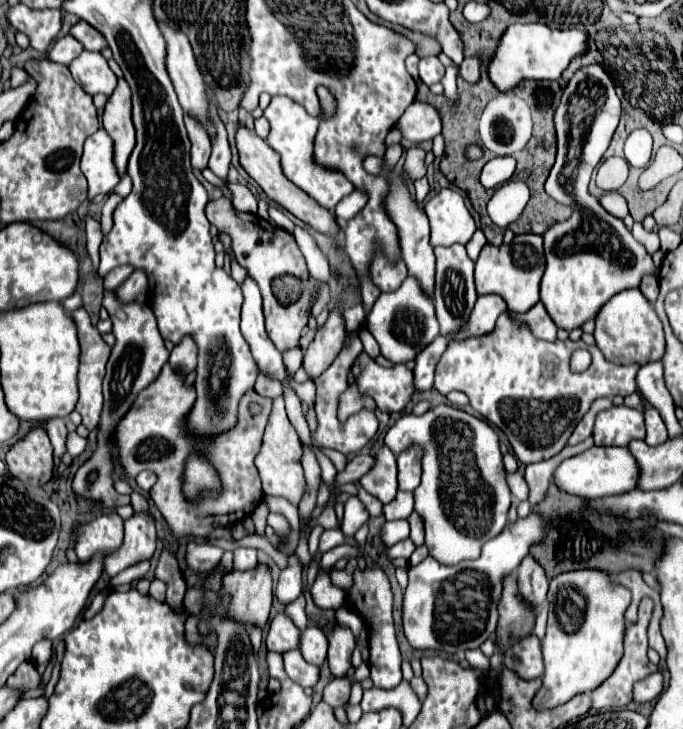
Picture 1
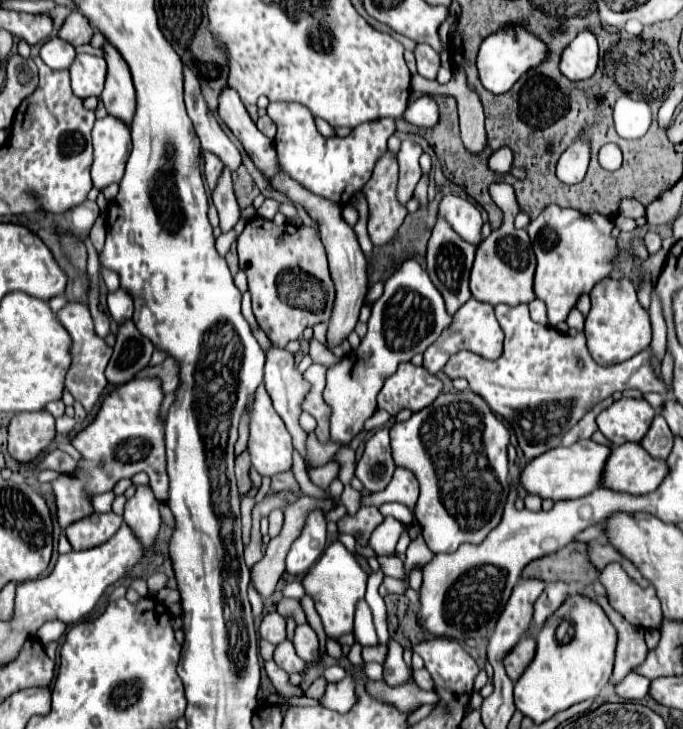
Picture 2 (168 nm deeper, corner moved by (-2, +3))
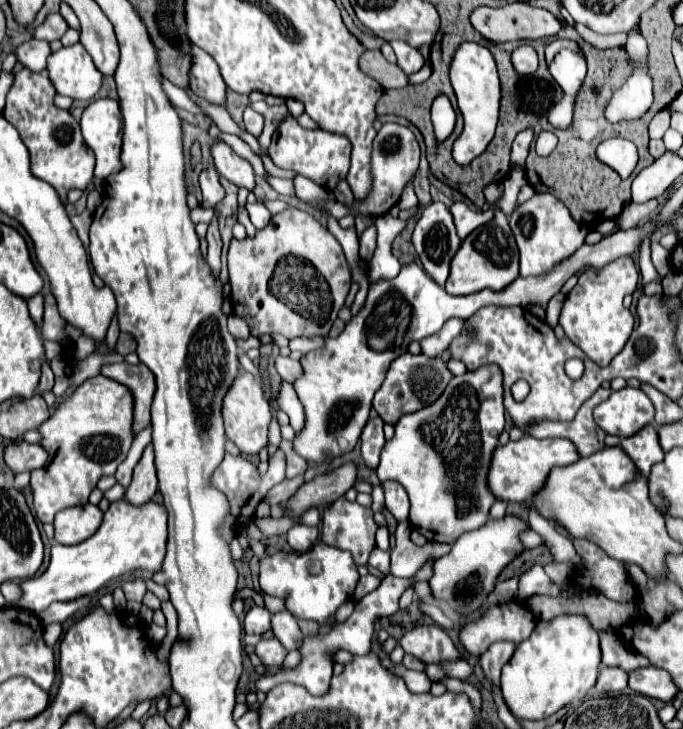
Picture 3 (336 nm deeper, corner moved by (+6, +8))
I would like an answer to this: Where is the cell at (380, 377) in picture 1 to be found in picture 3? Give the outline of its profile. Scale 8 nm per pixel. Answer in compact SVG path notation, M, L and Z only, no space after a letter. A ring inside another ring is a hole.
M407 352L391 362L391 368L389 368L381 388L375 392L373 408L383 418L383 422L395 424L403 414L421 410L423 406L431 404L437 396L441 396L441 392L445 390L449 380L451 380L451 374L441 358L425 358L423 354L413 356ZM411 370L413 370L413 378L411 378Z

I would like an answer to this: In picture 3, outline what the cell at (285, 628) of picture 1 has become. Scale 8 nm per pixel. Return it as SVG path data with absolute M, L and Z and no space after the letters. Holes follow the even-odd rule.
M253 606L245 616L245 632L247 634L265 634L271 630L271 614L265 608Z

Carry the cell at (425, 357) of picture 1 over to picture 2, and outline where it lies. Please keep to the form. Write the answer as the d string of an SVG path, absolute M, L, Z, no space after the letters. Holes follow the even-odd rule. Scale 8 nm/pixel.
M469 299L457 313L455 313L455 323L449 327L449 331L445 329L445 333L441 335L441 339L437 339L431 347L427 347L425 351L425 359L423 359L423 367L429 373L437 373L443 369L443 365L449 361L449 357L455 351L473 351L485 359L497 359L501 355L503 349L503 331L495 319L495 311L493 305L489 303L479 303L475 299Z

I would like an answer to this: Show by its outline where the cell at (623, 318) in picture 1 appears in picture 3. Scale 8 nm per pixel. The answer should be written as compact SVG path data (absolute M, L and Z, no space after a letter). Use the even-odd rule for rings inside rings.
M631 256L619 258L601 270L585 270L579 276L577 286L565 298L565 306L559 318L567 338L575 342L595 364L607 366L613 356L621 352L625 342L629 340L635 318L631 310L623 306L623 296L631 294L639 282L639 268Z

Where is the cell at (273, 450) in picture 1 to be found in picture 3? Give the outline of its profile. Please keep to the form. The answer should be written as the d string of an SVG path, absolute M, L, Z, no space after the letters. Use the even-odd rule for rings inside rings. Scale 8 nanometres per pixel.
M241 370L237 376L237 382L233 382L233 388L225 396L225 406L223 406L223 420L225 420L225 434L227 438L241 450L245 456L259 456L261 450L267 448L269 444L269 424L271 424L271 408L269 402L263 396L261 382L255 380L249 372Z

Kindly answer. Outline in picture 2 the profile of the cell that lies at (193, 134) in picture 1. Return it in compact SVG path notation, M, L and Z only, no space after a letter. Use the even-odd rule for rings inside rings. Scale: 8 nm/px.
M203 151L203 159L205 159L205 179L207 179L207 185L209 189L213 191L215 185L217 185L217 179L221 177L221 171L223 171L223 163L221 159L217 159L213 153L209 151Z

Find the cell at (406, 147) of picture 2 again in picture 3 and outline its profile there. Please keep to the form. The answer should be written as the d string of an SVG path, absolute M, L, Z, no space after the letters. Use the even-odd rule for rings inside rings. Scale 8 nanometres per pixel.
M383 124L383 128L379 130L379 134L373 142L373 192L369 194L369 198L365 202L361 202L361 204L355 202L351 210L339 202L327 204L327 210L337 220L347 216L347 214L355 214L355 212L361 212L361 214L369 212L373 216L387 214L389 208L399 202L405 182L415 174L415 170L419 166L419 154L421 154L419 144L415 140L415 134L409 128L399 126L399 124Z

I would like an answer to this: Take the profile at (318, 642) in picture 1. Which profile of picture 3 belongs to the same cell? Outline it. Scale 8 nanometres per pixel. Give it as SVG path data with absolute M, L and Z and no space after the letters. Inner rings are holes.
M283 610L283 612L275 612L271 618L271 630L275 634L275 638L287 648L287 650L299 650L303 644L303 632L297 624L297 618Z

